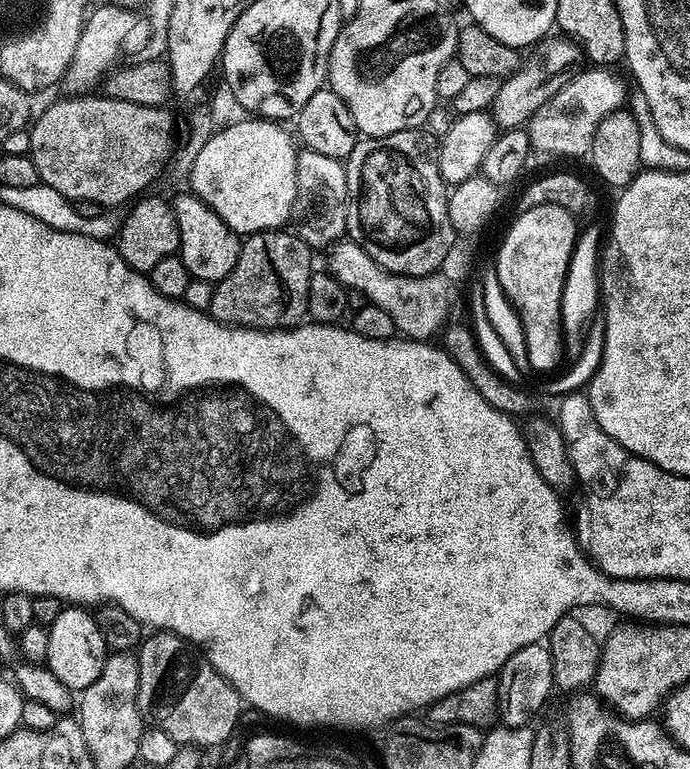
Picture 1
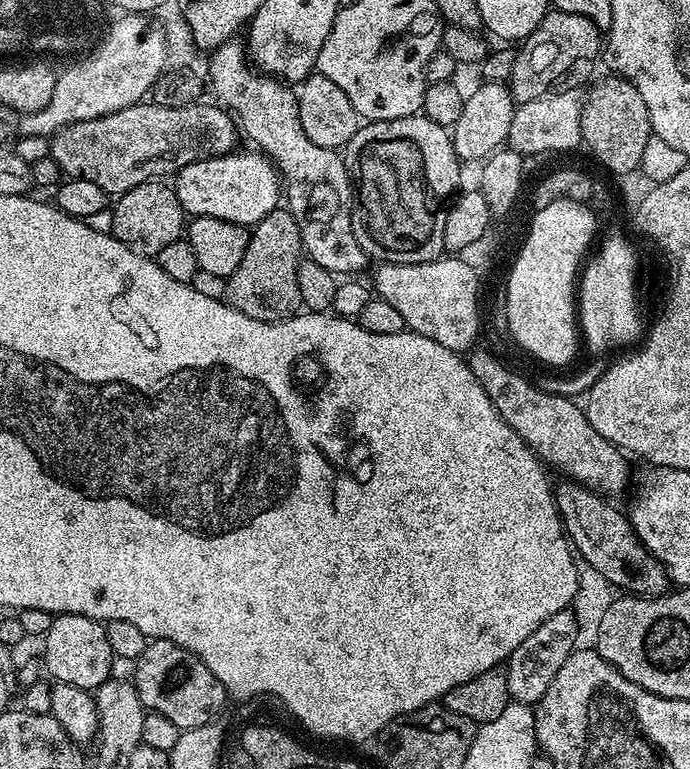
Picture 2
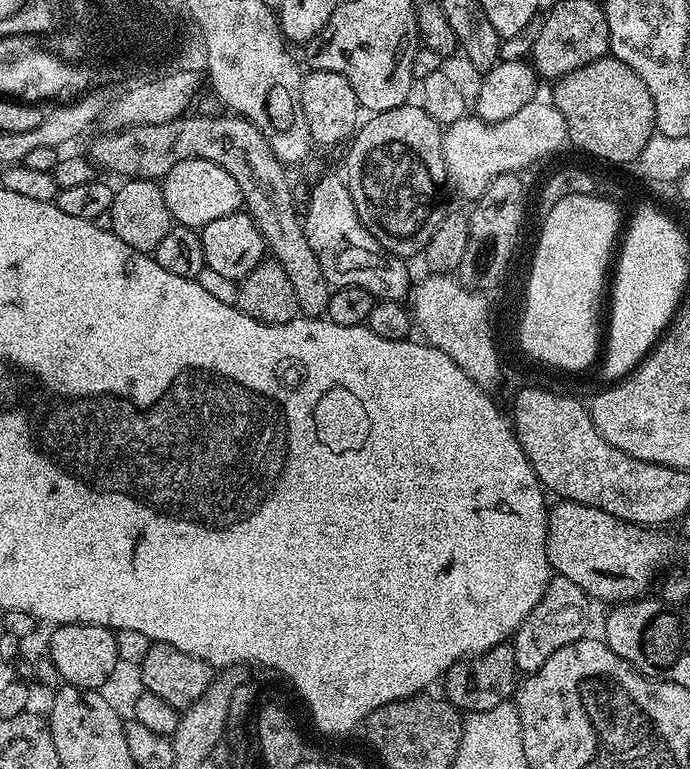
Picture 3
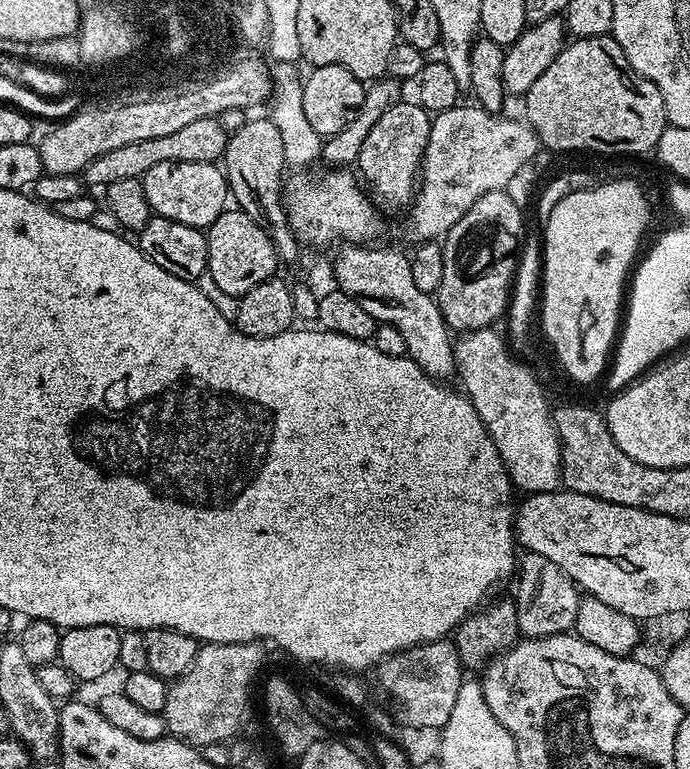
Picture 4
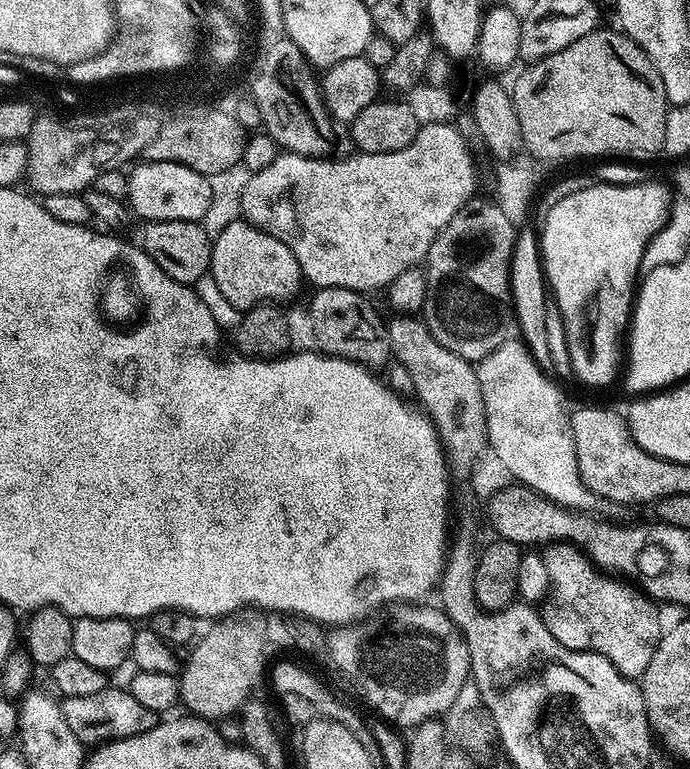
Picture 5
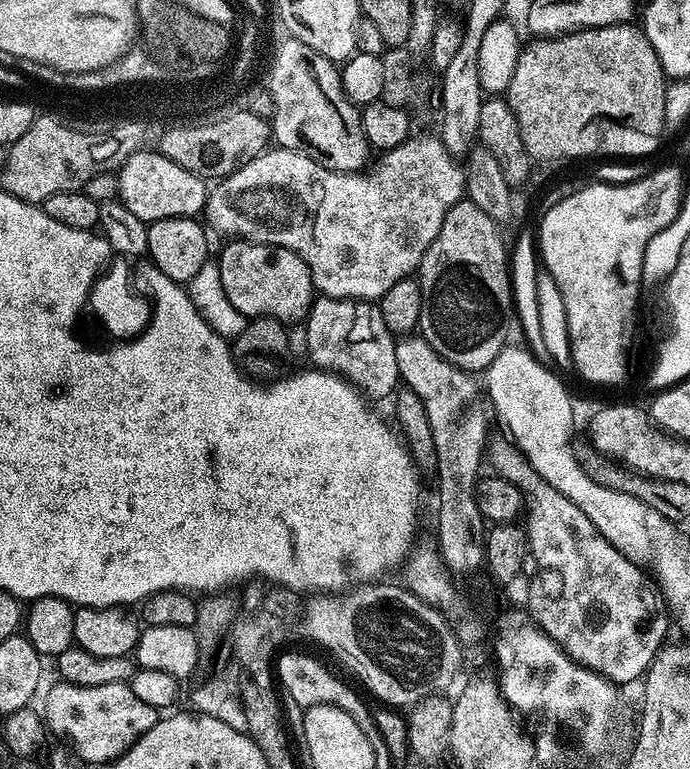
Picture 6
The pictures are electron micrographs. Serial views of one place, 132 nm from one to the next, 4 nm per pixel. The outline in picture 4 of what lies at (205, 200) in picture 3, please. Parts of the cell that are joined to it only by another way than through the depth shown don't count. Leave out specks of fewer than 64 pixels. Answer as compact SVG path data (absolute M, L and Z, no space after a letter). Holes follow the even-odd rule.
M158 162L142 178L146 200L157 216L207 230L230 204L230 185L223 167L202 162Z

